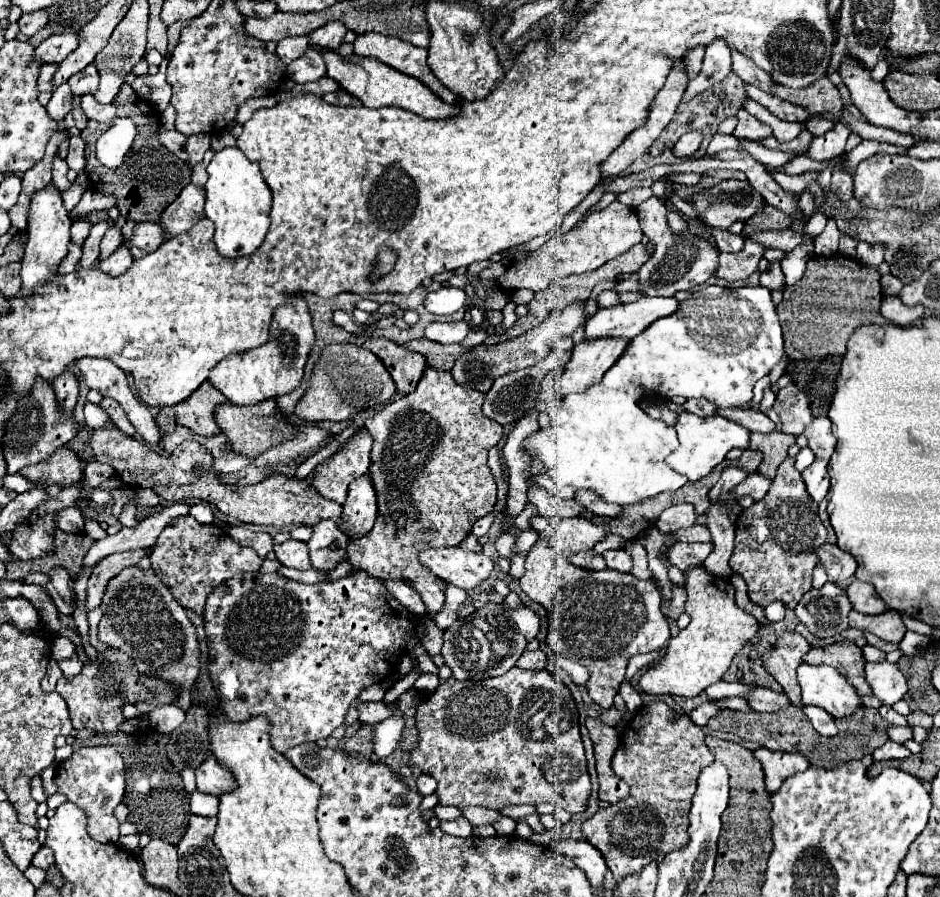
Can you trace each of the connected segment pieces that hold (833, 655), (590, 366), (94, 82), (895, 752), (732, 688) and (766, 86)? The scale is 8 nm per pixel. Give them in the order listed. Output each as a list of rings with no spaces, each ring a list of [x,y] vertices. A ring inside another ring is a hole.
[[[842,641],[826,647],[812,647],[810,653],[804,657],[806,663],[810,665],[830,665],[838,669],[846,679],[850,679],[850,685],[860,695],[870,695],[872,689],[864,679],[864,657],[862,649],[856,647],[852,641]]]
[[[624,339],[580,341],[572,351],[572,359],[564,367],[562,377],[556,379],[556,393],[560,397],[566,397],[570,393],[582,393],[590,385],[602,381],[604,373],[624,353],[626,345],[628,341]]]
[[[90,63],[86,69],[82,69],[80,73],[72,75],[68,79],[68,85],[70,85],[70,89],[72,89],[74,95],[96,93],[96,89],[98,89],[98,69]]]
[[[886,741],[882,747],[878,747],[878,749],[872,753],[874,761],[884,761],[884,759],[904,759],[904,757],[908,757],[908,755],[910,755],[910,751],[908,751],[904,745],[894,743],[894,741]]]
[[[720,681],[718,685],[708,687],[704,693],[708,695],[708,699],[724,699],[724,697],[744,697],[754,689],[754,685],[750,683],[726,683]]]
[[[736,49],[732,51],[732,71],[746,83],[756,85],[758,89],[772,93],[772,79],[770,75],[760,69],[758,65],[754,65],[754,61],[750,61],[750,57],[742,57],[742,53],[738,53]]]

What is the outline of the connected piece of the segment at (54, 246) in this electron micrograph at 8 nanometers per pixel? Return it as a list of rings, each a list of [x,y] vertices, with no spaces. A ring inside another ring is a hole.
[[[52,183],[32,197],[30,217],[28,217],[28,243],[26,243],[26,253],[24,253],[22,271],[20,271],[20,277],[22,277],[20,291],[24,297],[30,297],[38,285],[48,283],[58,275],[58,267],[68,253],[70,225],[72,221],[68,217],[68,211],[62,205],[60,191]]]

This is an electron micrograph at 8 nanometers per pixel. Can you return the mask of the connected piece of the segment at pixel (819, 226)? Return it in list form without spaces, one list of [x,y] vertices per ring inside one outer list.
[[[814,213],[810,219],[808,219],[808,223],[804,225],[804,233],[806,235],[810,235],[810,237],[816,237],[818,233],[822,233],[824,231],[824,227],[826,227],[826,215],[822,215],[822,213]]]

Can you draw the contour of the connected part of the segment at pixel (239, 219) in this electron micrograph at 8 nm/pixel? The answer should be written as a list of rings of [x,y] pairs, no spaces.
[[[224,147],[214,153],[208,165],[206,183],[206,217],[214,221],[214,243],[224,257],[242,257],[254,253],[270,227],[272,191],[266,185],[260,167],[244,157],[238,147]]]

